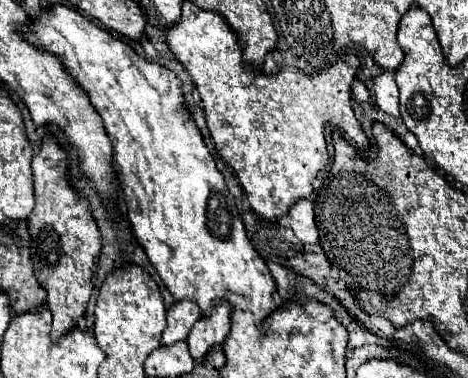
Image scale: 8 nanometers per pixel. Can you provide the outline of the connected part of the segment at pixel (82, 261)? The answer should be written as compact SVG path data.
M45 134L31 164L35 176L35 208L27 218L33 242L31 256L37 280L47 290L47 304L53 312L53 340L77 326L77 320L85 314L101 250L101 236L91 206L67 180L67 158L55 136Z

